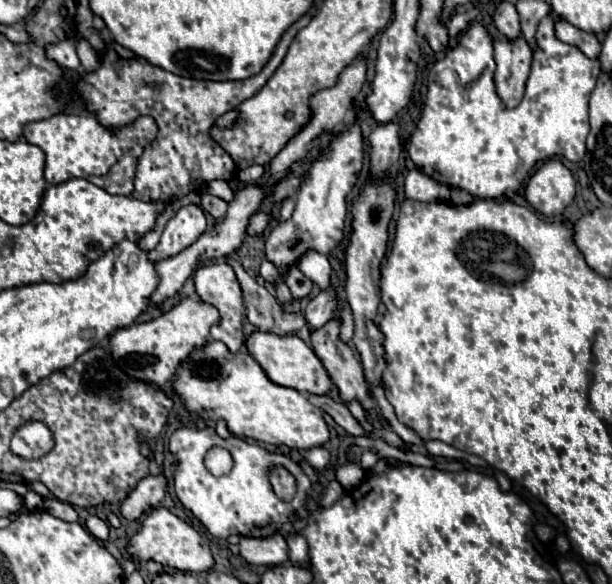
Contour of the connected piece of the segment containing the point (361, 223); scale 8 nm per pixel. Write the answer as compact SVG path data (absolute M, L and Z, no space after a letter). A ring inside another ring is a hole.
M394 183L362 185L362 191L352 207L352 231L350 231L350 245L346 251L346 301L350 303L354 317L352 343L360 355L368 389L382 383L382 373L386 369L384 335L374 323L374 317L380 305L380 261L384 259L386 253L386 239L388 239L386 229L394 211L394 199L396 199Z

